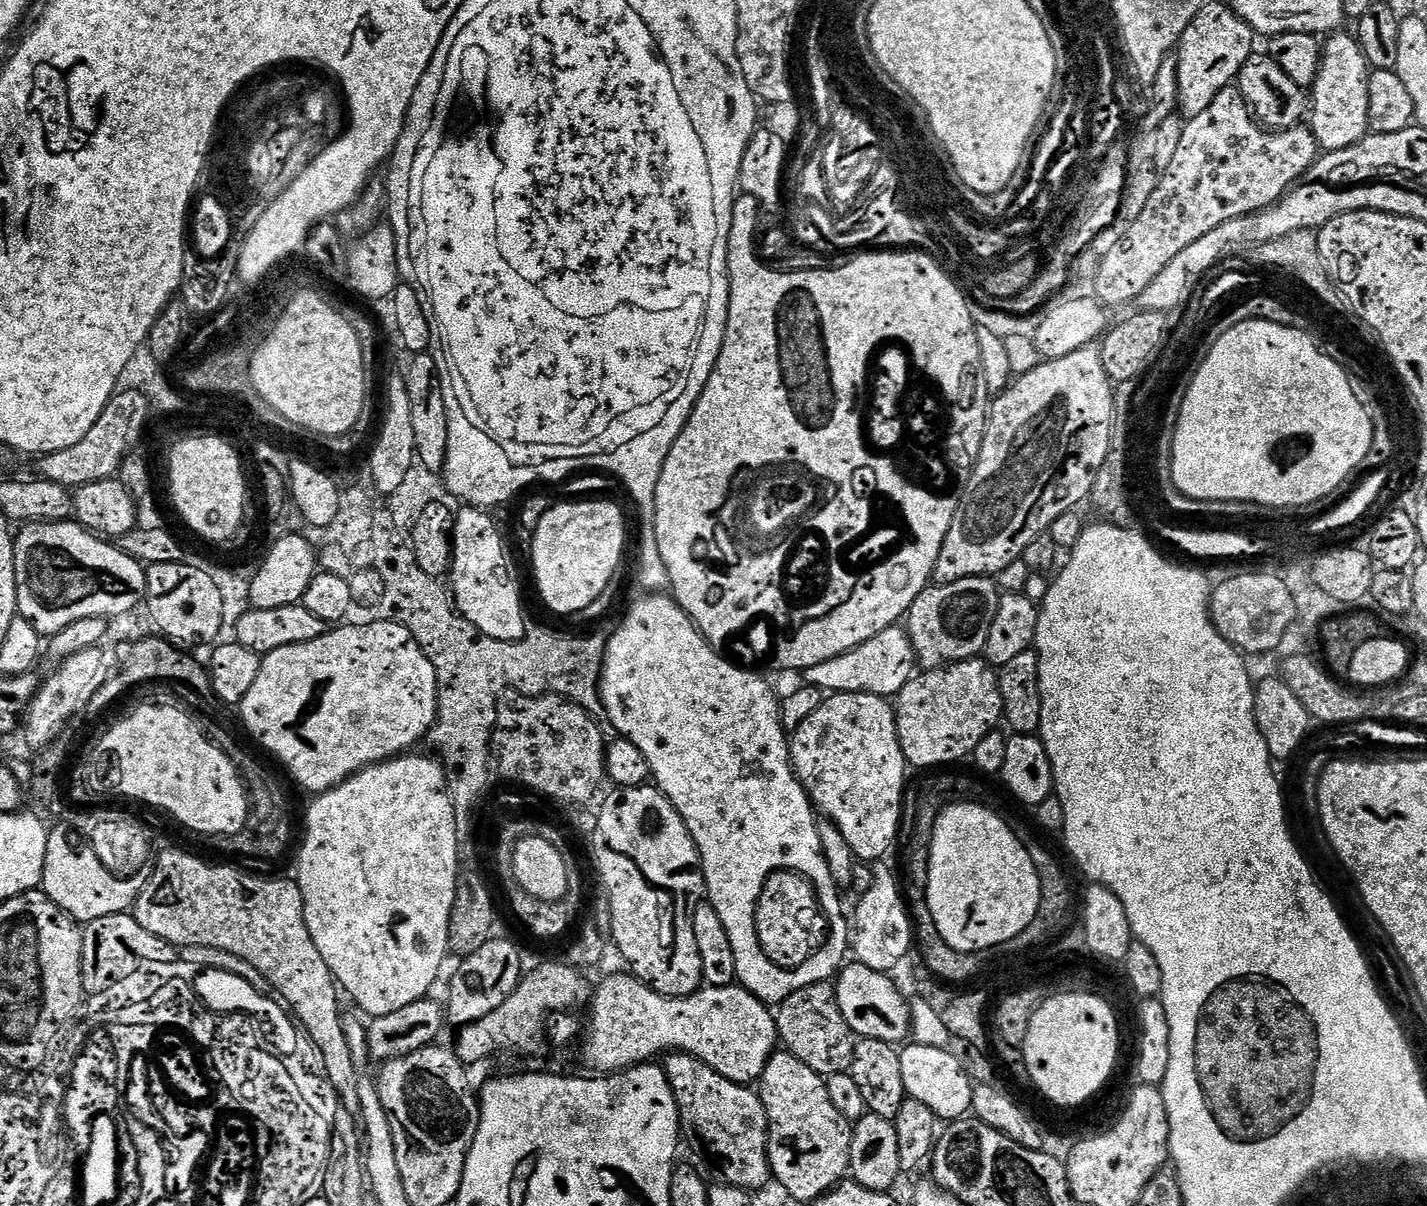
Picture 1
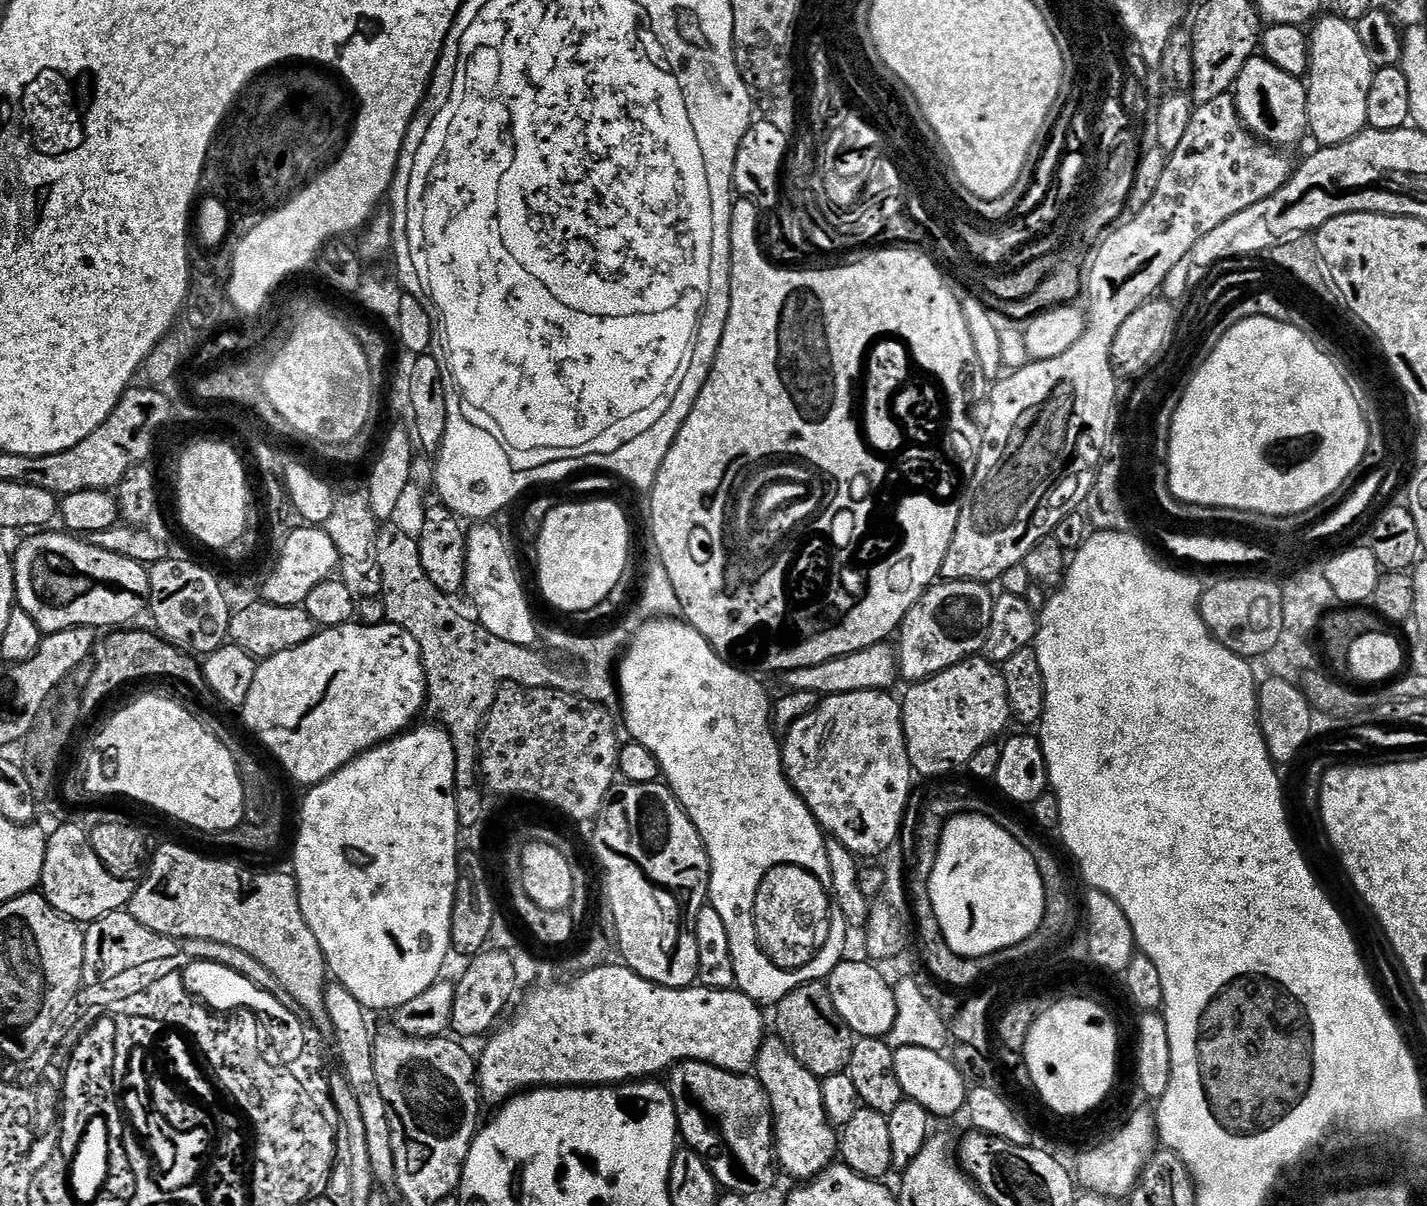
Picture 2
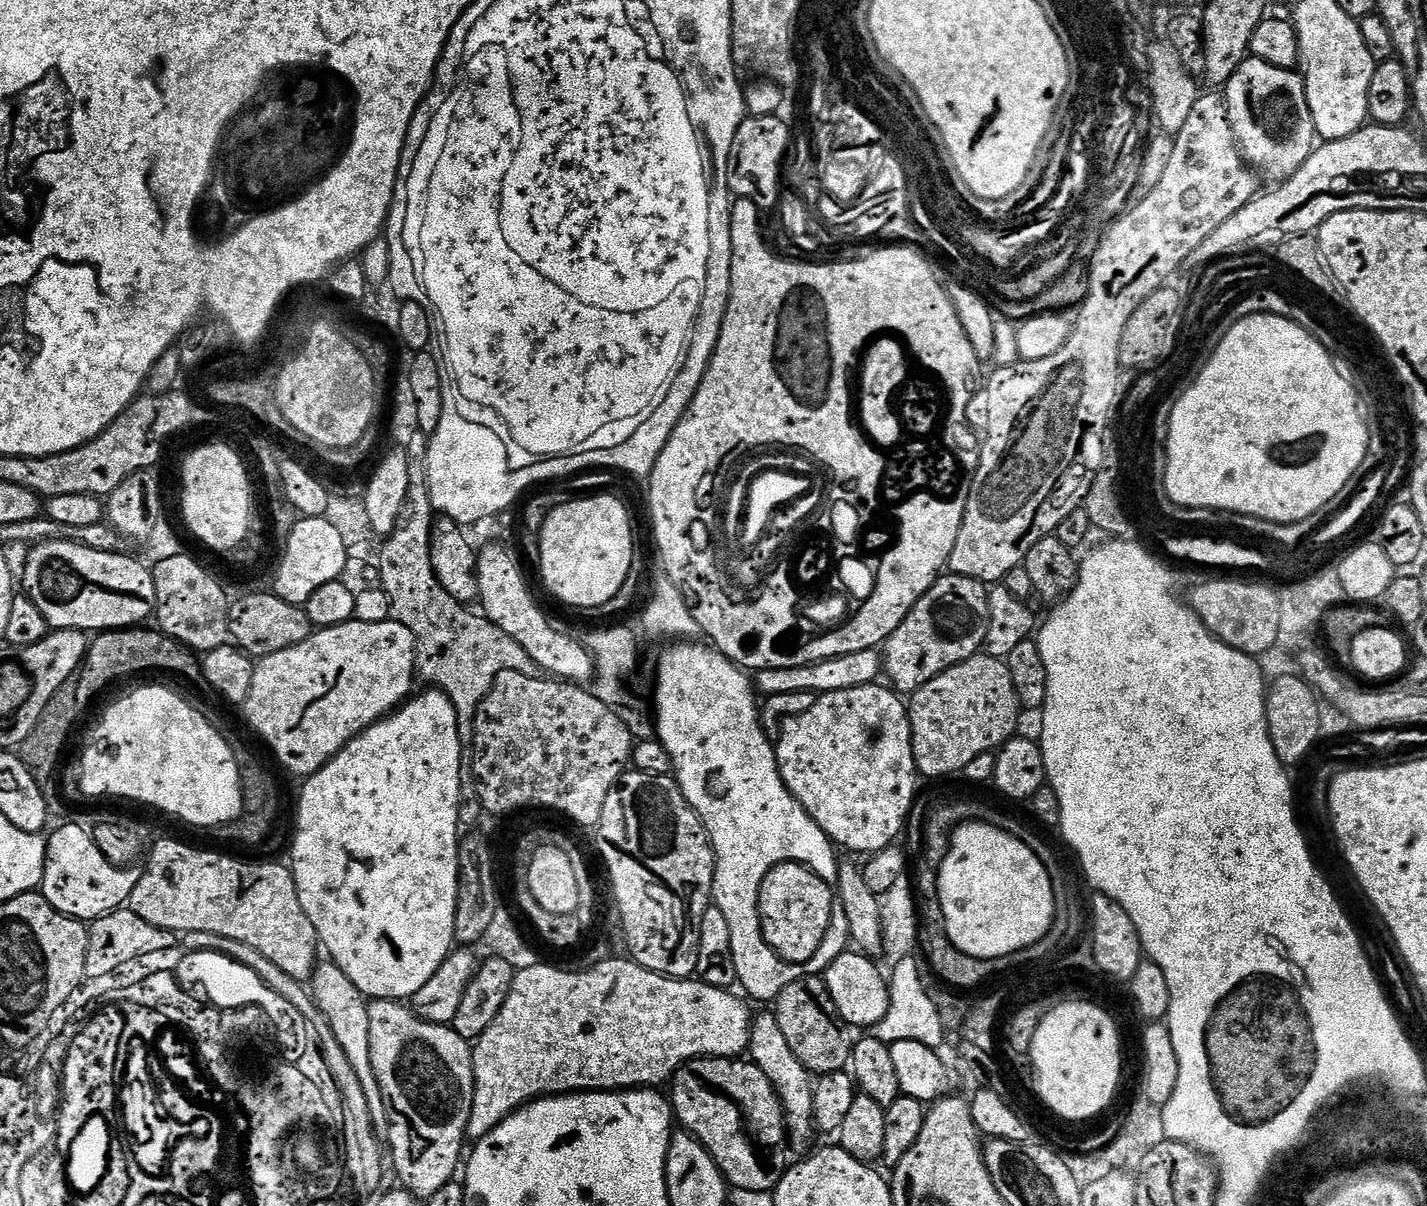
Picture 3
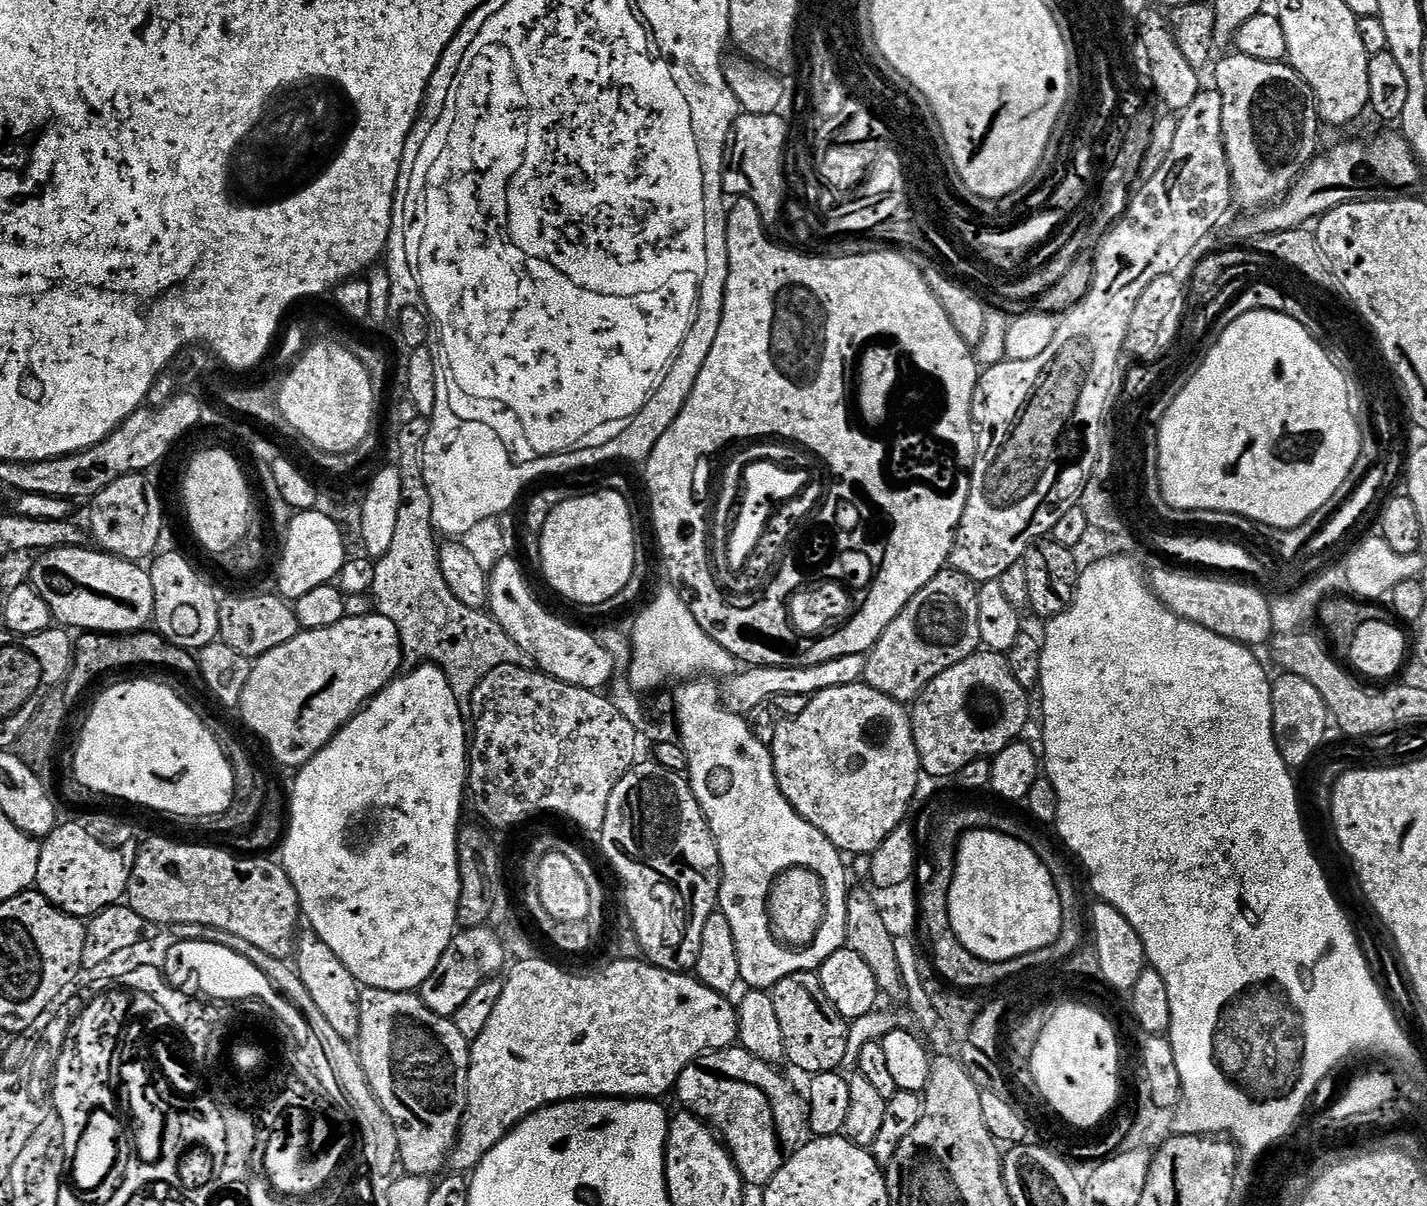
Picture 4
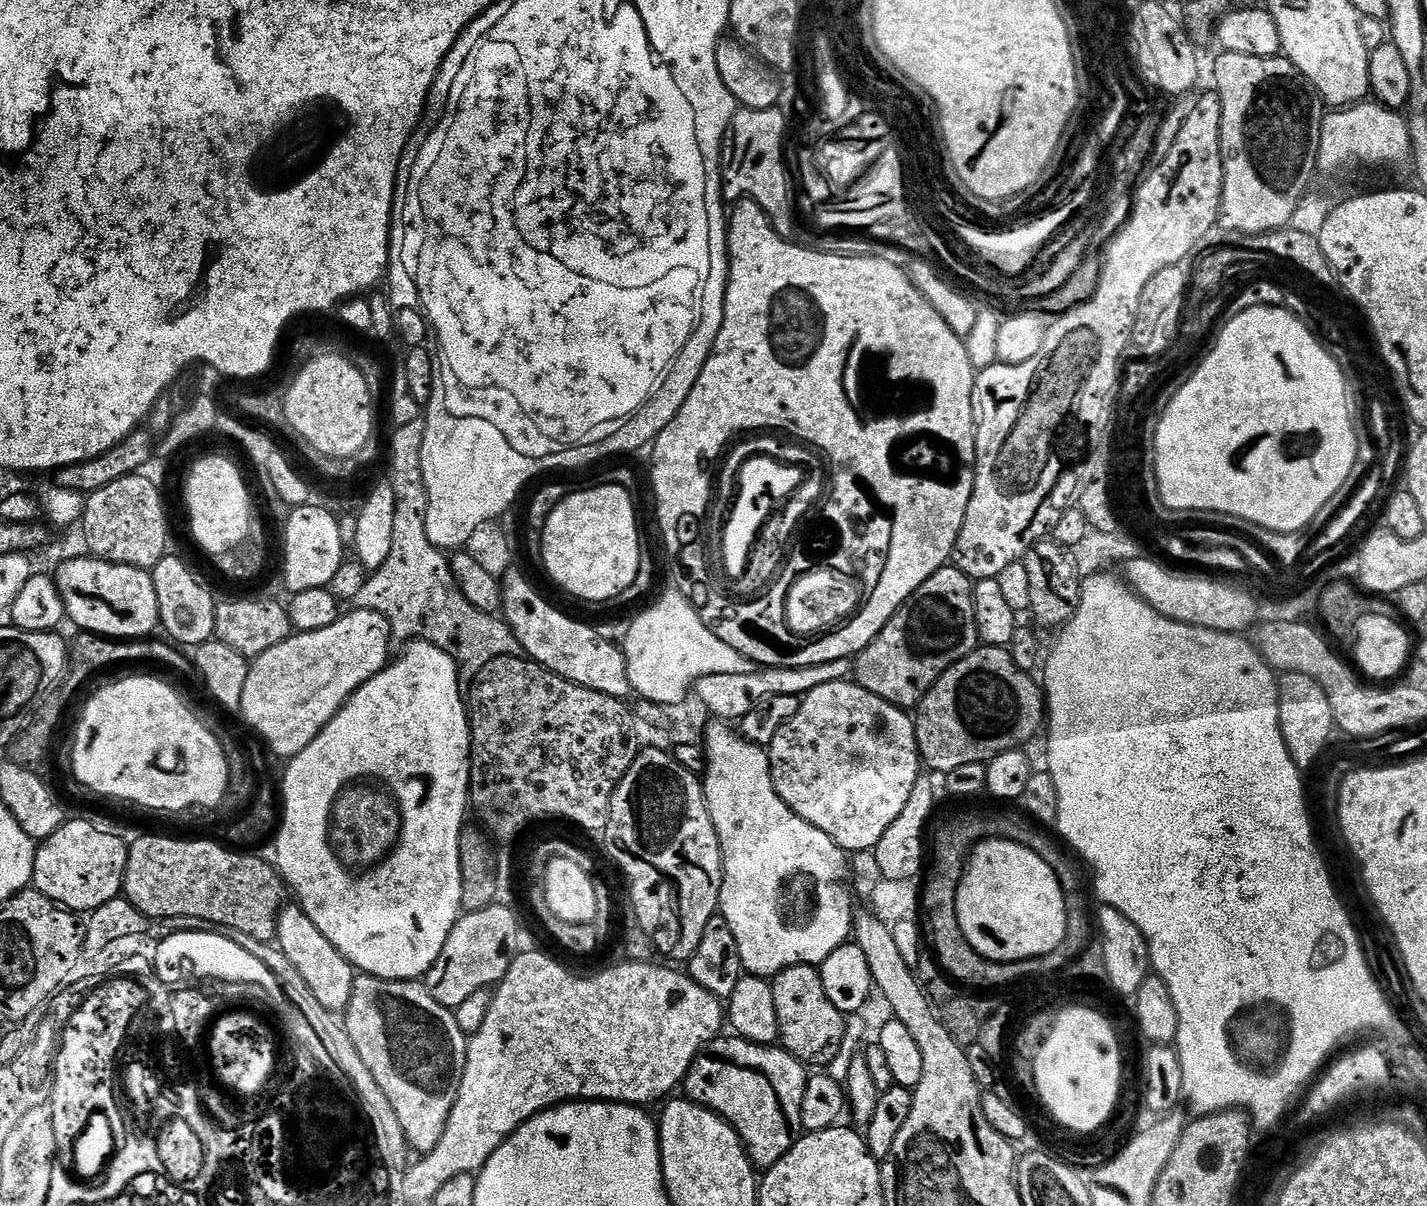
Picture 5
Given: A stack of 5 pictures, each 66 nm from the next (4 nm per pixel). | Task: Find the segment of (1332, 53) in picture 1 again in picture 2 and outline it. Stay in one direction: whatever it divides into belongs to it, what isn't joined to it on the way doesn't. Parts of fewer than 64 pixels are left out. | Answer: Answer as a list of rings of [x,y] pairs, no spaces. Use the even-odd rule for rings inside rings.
[[[1324,14],[1311,25],[1308,38],[1308,131],[1317,145],[1329,148],[1347,140],[1353,140],[1359,132],[1368,127],[1366,102],[1370,95],[1370,82],[1376,75],[1366,49],[1358,38],[1356,25],[1335,14]]]

